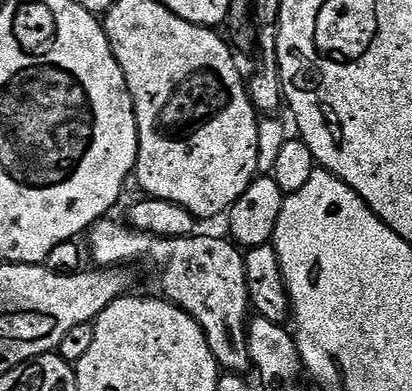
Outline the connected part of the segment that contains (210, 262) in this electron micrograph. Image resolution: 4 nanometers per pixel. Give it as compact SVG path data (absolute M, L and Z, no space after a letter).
M104 219L91 226L90 260L92 257L99 267L119 267L127 263L123 261L139 260L155 265L155 273L159 276L158 292L171 304L185 309L201 326L213 355L224 370L246 374L246 369L252 368L247 342L251 300L240 246L226 236L152 237L150 233L141 233L111 220Z

